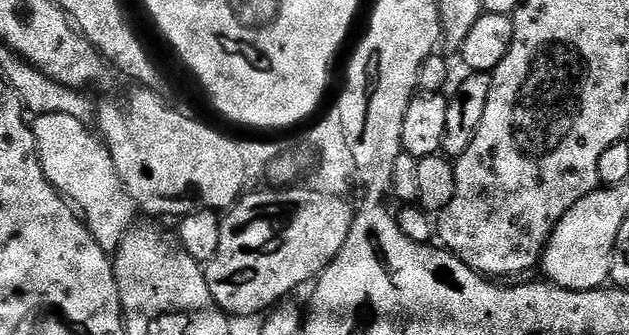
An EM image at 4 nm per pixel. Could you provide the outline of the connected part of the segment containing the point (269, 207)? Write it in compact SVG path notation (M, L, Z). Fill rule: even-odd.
M269 188L258 190L255 194L243 193L235 204L225 211L219 228L219 247L216 254L204 269L208 288L218 307L227 315L258 314L269 311L279 305L293 290L302 285L313 283L318 275L332 264L340 252L344 240L350 238L350 229L356 220L356 210L350 206L350 198L340 195L328 195L307 188Z

